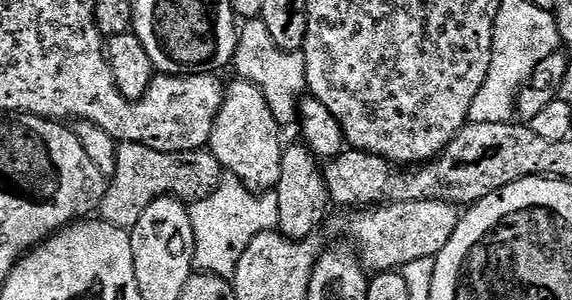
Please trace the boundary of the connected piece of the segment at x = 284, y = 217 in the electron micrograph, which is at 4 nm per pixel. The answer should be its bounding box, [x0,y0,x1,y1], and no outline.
[276,143,331,241]

